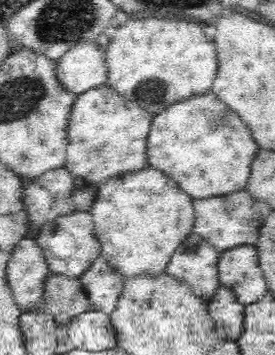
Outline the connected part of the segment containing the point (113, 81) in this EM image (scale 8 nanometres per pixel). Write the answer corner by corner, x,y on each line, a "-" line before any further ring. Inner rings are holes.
156,17
148,19
146,23
140,19
132,19
130,23
118,29
104,50
105,64
108,68
105,84
120,95
124,95
128,101
140,101
140,107
152,113
158,113
166,105
172,105
186,97
206,93
216,77
218,61
214,43
206,39
198,23
168,19
162,21
-
154,79
168,83
168,87
162,87
162,95
152,95
158,91
156,87
152,91
142,87

